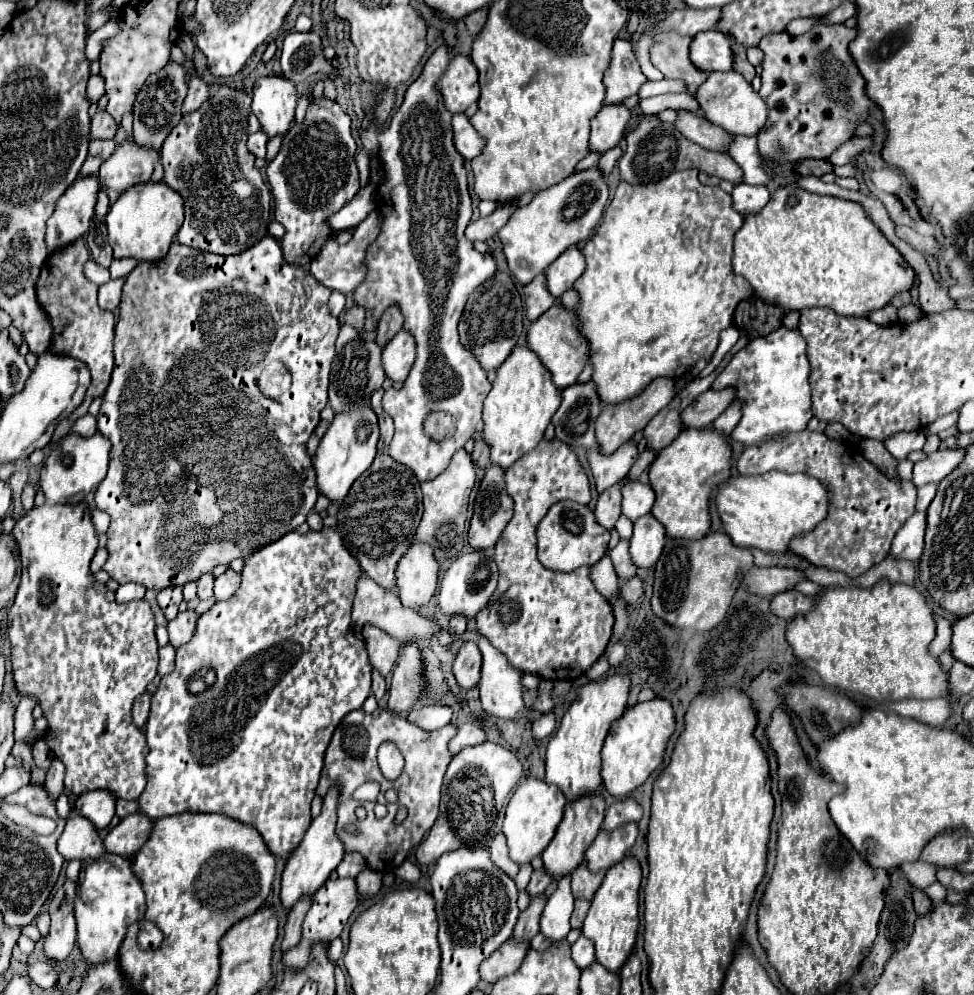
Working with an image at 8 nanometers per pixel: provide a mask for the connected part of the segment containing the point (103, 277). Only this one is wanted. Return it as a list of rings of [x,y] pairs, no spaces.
[[[92,259],[86,261],[86,265],[84,265],[84,275],[86,275],[88,281],[92,281],[92,283],[96,283],[96,285],[104,285],[106,281],[110,281],[110,271],[108,271],[106,267],[98,265],[98,263],[92,261]]]

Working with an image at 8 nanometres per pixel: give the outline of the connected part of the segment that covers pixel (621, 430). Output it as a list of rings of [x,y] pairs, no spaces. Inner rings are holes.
[[[658,379],[654,381],[644,393],[640,393],[638,397],[630,399],[630,401],[624,401],[620,405],[606,405],[602,409],[602,413],[598,415],[598,421],[596,421],[596,443],[600,447],[600,453],[604,455],[610,455],[614,453],[622,443],[630,441],[634,437],[636,431],[642,431],[644,425],[660,411],[664,409],[672,397],[676,395],[676,383],[674,381],[666,381],[666,379]]]

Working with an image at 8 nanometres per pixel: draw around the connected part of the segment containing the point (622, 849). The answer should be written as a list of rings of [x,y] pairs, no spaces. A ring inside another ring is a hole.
[[[628,823],[614,831],[602,831],[586,851],[586,863],[590,871],[606,871],[626,857],[638,835],[638,825]]]

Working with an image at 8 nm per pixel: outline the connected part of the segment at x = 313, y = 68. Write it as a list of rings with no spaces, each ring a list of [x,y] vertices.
[[[314,31],[308,33],[288,33],[282,45],[280,55],[282,77],[292,83],[302,83],[312,79],[318,73],[330,75],[334,67],[322,57],[320,35]]]

